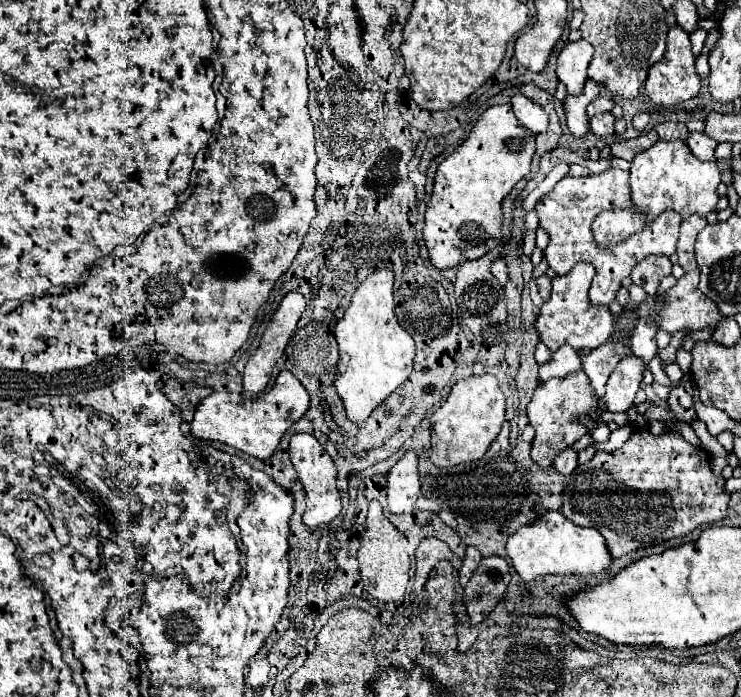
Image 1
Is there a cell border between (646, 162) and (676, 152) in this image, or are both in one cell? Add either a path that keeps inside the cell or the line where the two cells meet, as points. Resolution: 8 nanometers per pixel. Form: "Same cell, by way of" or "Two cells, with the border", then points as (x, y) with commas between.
Same cell, by way of (646, 163), (655, 168), (675, 169)

